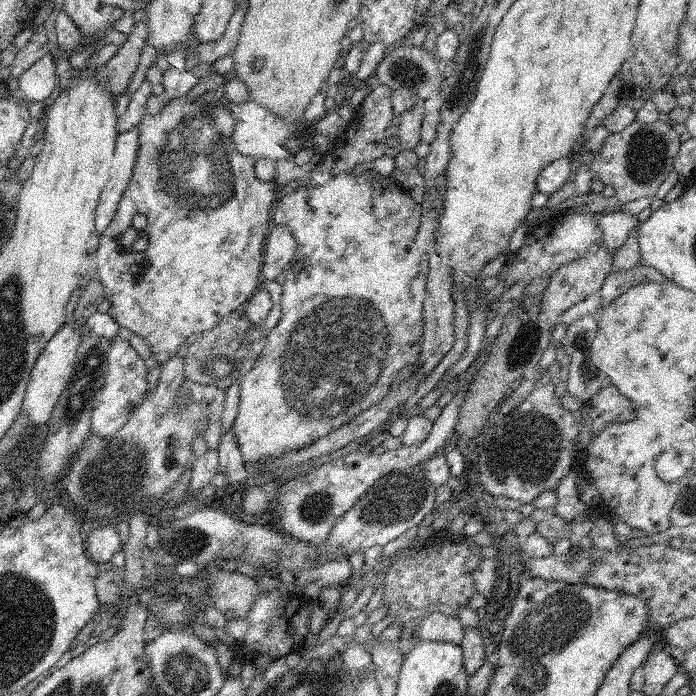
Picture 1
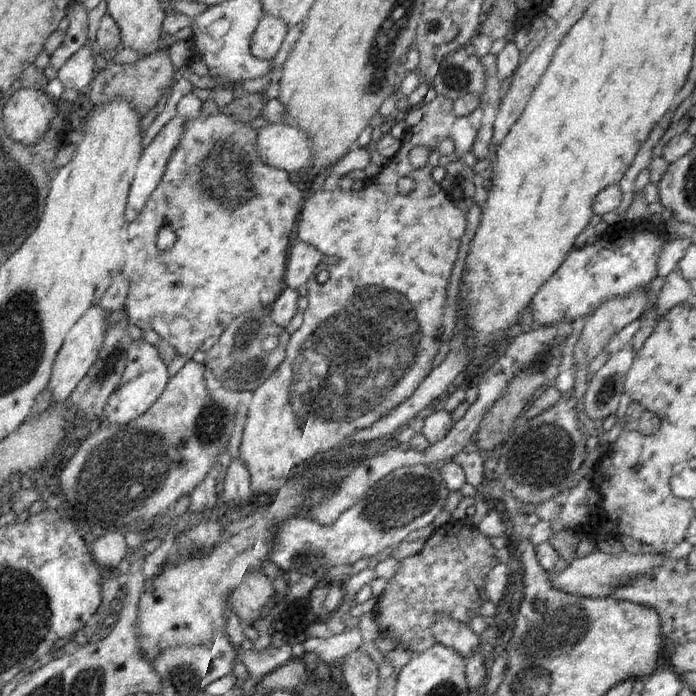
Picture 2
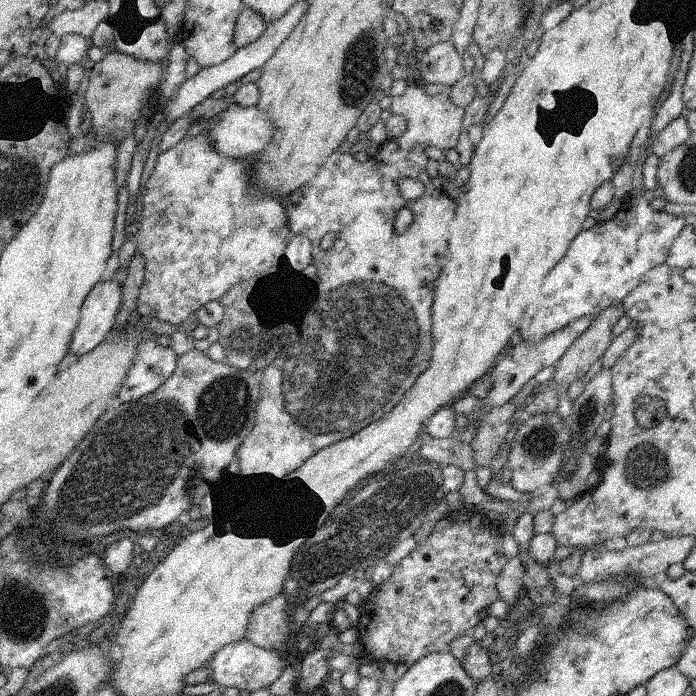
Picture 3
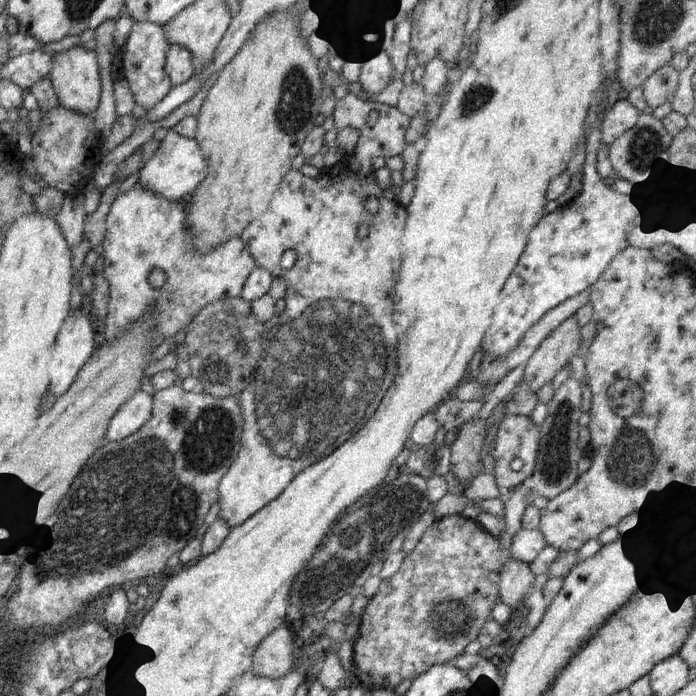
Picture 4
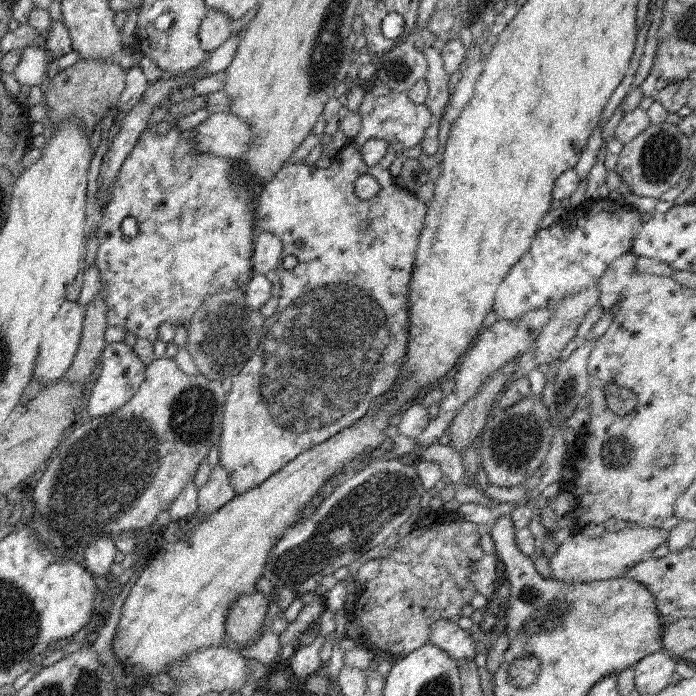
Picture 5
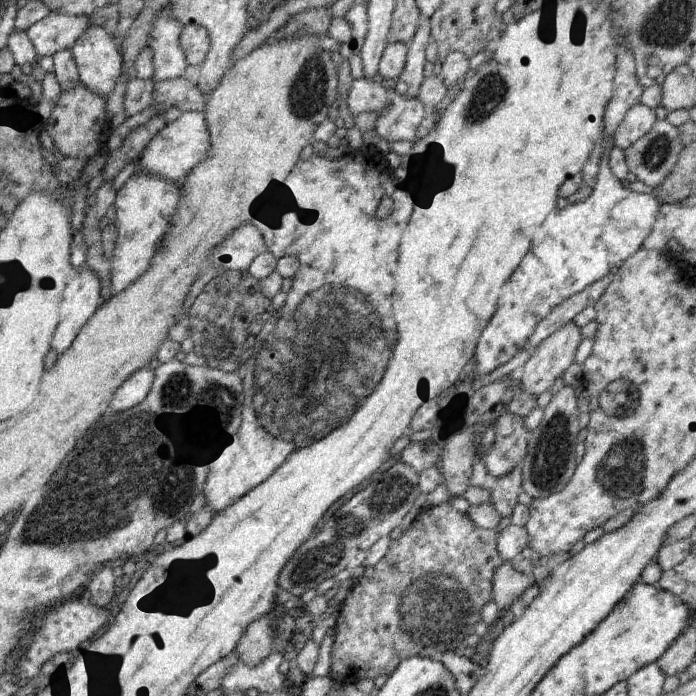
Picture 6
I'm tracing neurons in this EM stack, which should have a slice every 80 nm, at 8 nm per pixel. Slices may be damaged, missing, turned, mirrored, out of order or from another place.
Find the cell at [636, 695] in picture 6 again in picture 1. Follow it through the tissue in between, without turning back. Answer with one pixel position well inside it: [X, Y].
[659, 668]

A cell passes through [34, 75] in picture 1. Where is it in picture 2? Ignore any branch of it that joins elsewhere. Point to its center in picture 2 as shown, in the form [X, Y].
[78, 73]

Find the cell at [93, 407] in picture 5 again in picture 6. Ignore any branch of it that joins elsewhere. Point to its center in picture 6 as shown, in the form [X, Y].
[136, 389]

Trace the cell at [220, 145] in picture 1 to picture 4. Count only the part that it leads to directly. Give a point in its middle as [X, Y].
[145, 233]

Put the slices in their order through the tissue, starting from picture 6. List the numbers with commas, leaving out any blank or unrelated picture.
6, 4, 3, 5, 2, 1

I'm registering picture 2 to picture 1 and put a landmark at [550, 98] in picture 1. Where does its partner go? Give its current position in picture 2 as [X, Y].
[607, 119]

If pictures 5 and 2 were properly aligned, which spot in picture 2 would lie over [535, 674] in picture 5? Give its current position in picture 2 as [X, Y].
[543, 687]

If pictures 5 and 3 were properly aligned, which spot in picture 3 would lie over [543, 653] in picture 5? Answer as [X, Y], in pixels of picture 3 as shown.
[558, 661]

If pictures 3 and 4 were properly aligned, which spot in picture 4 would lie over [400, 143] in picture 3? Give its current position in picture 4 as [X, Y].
[348, 158]

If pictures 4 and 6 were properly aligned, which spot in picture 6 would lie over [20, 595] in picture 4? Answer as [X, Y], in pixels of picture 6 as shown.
[6, 558]

